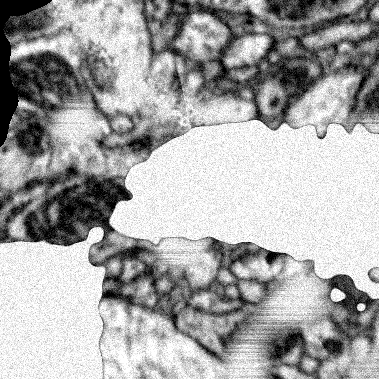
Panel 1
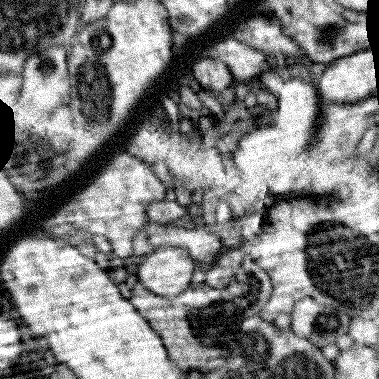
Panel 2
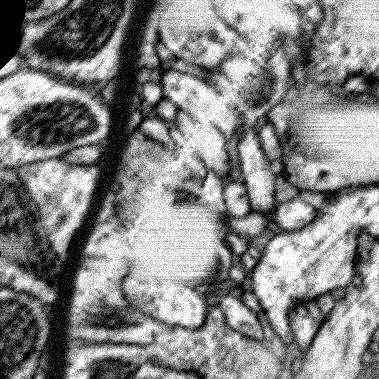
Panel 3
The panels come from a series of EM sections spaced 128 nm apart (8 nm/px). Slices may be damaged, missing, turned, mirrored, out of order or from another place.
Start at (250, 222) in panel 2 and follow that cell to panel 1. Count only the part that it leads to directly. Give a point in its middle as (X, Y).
(257, 267)

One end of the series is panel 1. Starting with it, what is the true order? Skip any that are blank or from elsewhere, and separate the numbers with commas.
1, 2, 3

